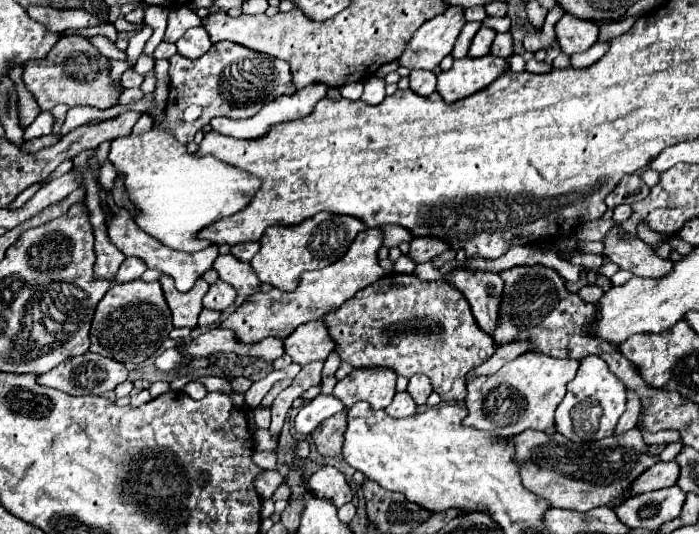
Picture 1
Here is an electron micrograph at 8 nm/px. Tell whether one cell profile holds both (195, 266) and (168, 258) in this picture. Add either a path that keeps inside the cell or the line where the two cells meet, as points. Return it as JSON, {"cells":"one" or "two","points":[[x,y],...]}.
{"cells":"one","points":[[180,268]]}

